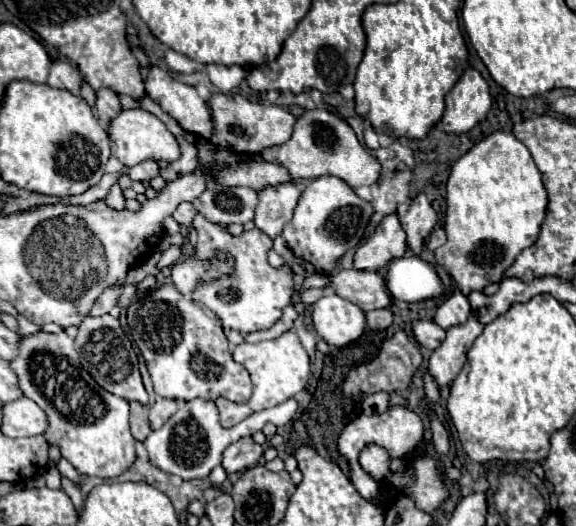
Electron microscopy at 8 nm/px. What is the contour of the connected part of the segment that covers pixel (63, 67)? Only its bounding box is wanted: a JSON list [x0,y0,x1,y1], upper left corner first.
[47,60,81,94]

